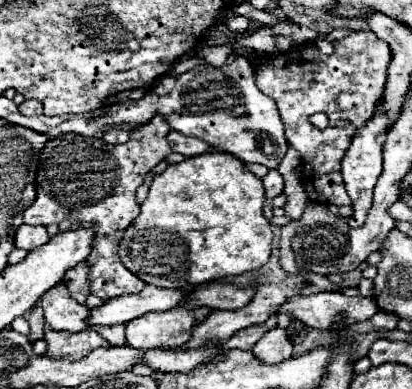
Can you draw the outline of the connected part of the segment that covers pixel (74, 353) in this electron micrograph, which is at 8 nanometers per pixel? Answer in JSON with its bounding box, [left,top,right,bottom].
[45,324,109,358]

